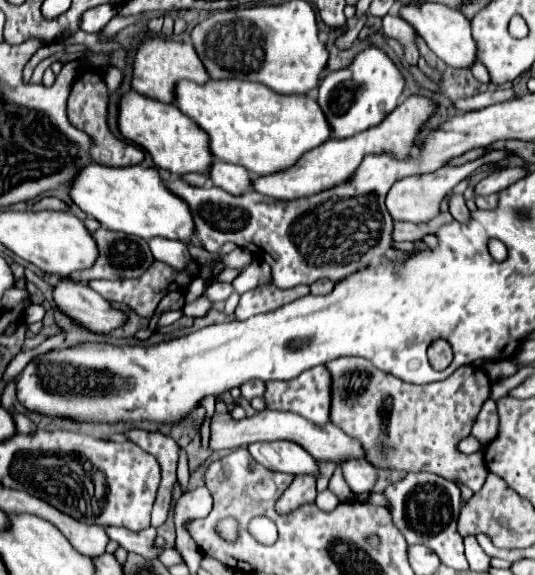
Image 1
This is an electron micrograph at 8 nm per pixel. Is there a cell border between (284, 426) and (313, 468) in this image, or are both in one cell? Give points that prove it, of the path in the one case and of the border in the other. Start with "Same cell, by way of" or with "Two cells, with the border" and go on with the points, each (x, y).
Two cells, with the border (248, 447), (249, 444), (258, 441), (290, 440), (305, 448), (319, 463)

